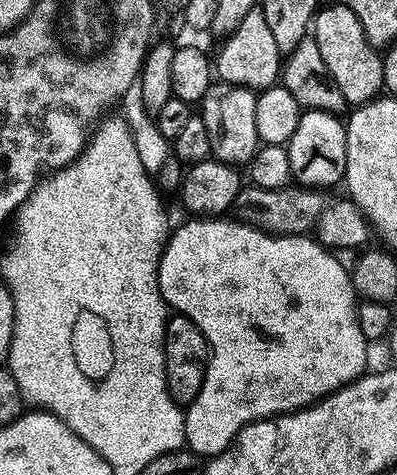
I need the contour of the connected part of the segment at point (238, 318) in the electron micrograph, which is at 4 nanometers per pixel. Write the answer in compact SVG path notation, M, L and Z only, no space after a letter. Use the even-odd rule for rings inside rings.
M189 219L186 225L181 225L170 232L165 250L161 252L157 278L159 291L163 295L166 306L174 314L191 319L195 327L201 329L205 342L209 345L209 361L205 365L205 378L199 395L185 409L185 444L187 449L197 454L201 459L216 457L237 438L238 431L244 425L253 421L265 421L269 417L280 417L283 413L293 413L320 401L322 397L337 389L350 385L366 372L365 360L369 357L370 346L367 344L363 331L359 331L357 322L357 306L359 298L353 289L353 278L350 270L341 266L340 256L334 255L324 245L317 244L312 236L274 237L265 233L256 225L242 223L240 220L223 221L225 219Z

